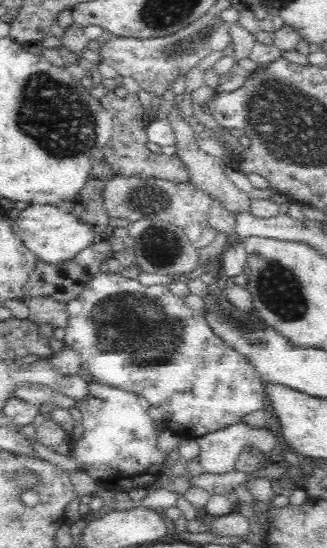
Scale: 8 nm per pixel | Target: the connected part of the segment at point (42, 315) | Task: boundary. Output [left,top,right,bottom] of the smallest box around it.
[25,296,69,328]

